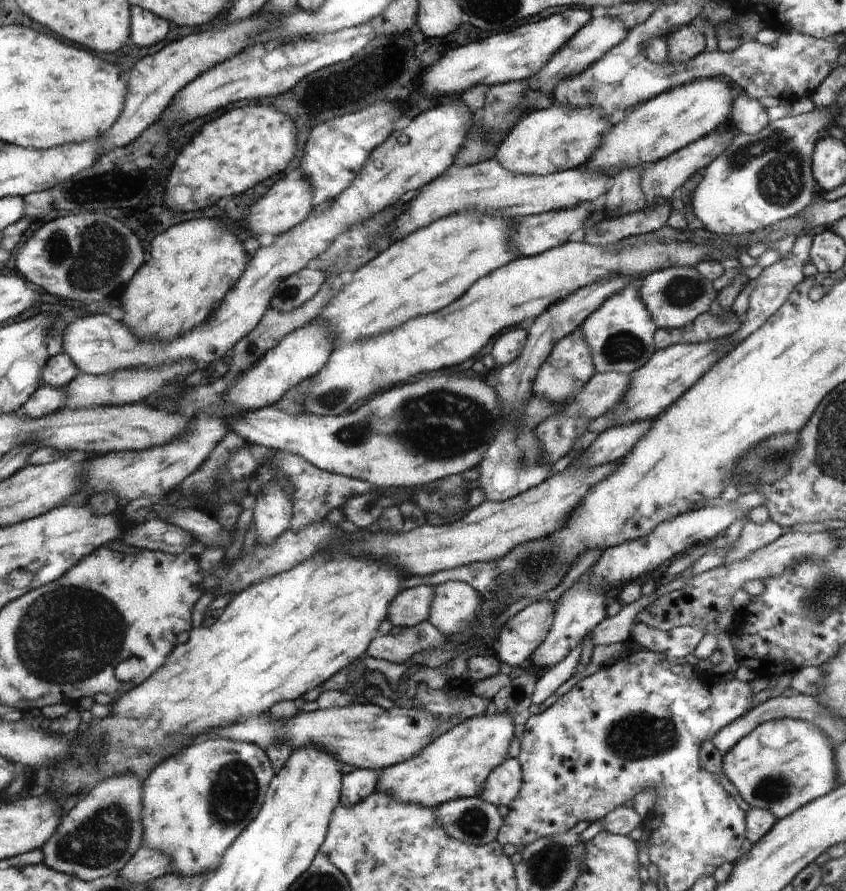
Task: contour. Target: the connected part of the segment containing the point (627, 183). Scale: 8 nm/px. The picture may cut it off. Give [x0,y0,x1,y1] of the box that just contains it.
[604,165,647,219]

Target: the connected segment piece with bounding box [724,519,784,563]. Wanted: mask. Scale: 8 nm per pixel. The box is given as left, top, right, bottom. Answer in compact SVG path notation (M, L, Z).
M770 519L763 524L747 522L738 541L732 544L724 563L746 559L751 552L774 542L783 533L779 524Z

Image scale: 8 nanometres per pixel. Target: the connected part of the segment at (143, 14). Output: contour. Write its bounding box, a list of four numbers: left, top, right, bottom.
[132,6,170,46]

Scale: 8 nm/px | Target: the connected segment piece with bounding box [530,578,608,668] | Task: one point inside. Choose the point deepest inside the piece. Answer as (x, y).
(578, 612)

